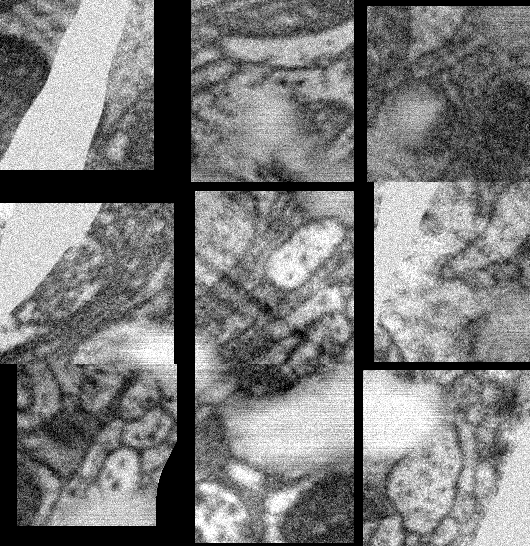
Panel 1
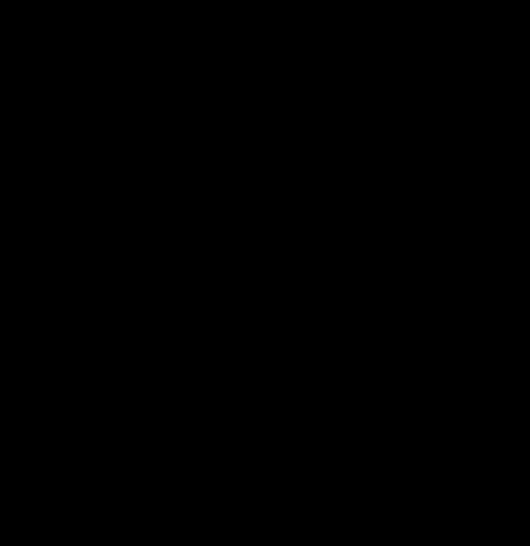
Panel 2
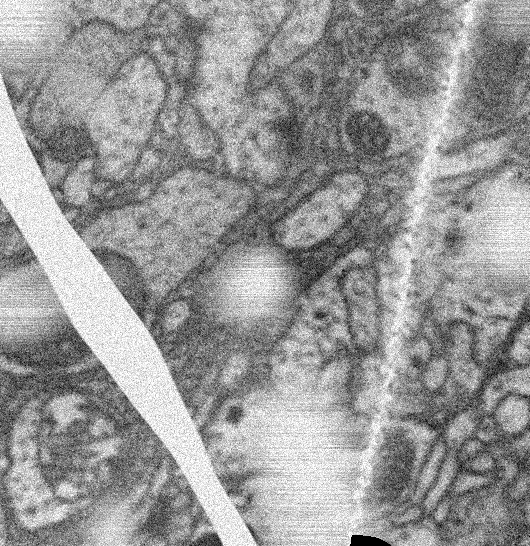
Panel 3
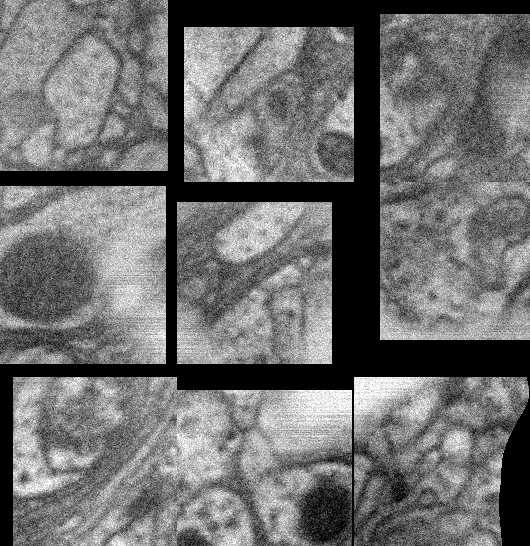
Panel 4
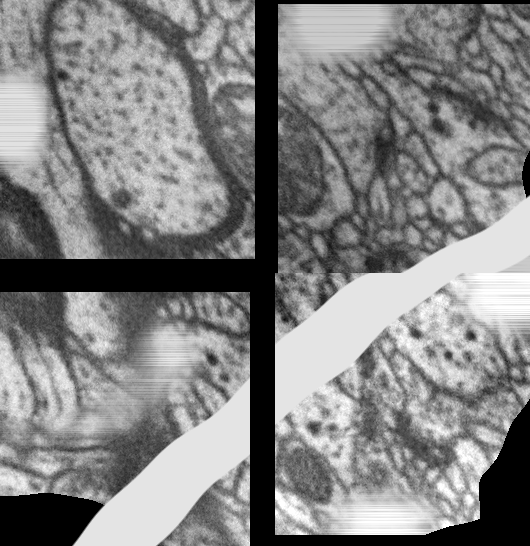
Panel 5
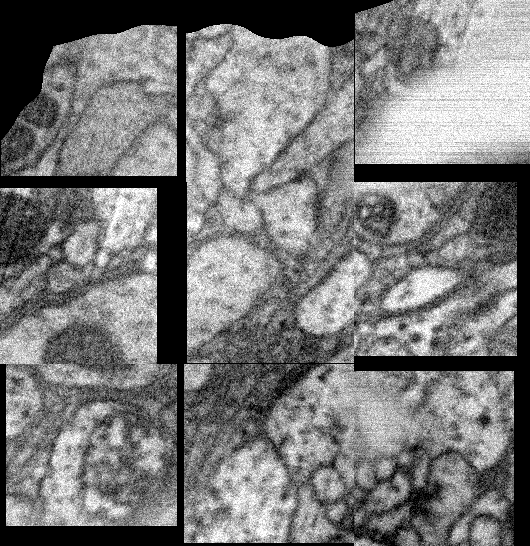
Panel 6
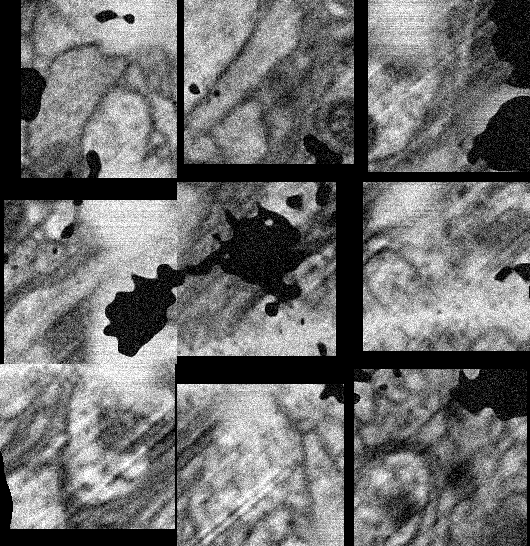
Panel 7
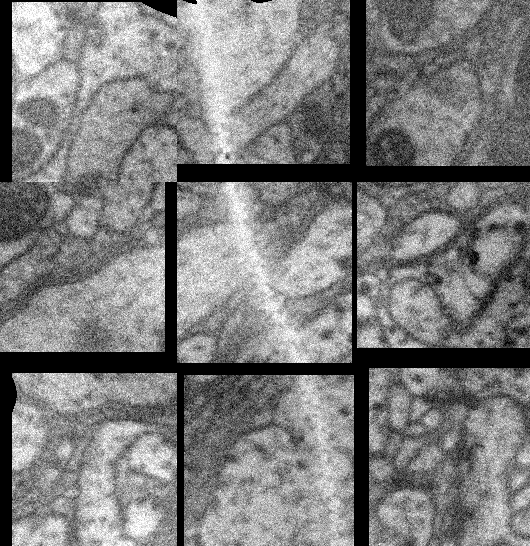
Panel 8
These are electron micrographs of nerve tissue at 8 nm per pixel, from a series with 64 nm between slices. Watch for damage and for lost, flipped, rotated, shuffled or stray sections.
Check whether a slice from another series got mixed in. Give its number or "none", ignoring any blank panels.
5

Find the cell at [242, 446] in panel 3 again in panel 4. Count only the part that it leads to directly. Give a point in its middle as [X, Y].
[197, 446]

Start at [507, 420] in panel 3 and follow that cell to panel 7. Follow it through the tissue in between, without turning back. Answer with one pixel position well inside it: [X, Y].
[522, 422]

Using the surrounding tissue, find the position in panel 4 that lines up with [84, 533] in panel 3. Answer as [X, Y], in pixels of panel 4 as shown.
[74, 507]

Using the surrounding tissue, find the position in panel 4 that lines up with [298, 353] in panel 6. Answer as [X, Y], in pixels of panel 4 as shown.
[216, 284]

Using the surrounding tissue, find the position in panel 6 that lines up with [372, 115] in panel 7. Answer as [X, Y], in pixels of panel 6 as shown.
[394, 198]

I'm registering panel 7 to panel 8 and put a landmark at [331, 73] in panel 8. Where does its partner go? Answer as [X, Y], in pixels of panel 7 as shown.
[294, 47]

